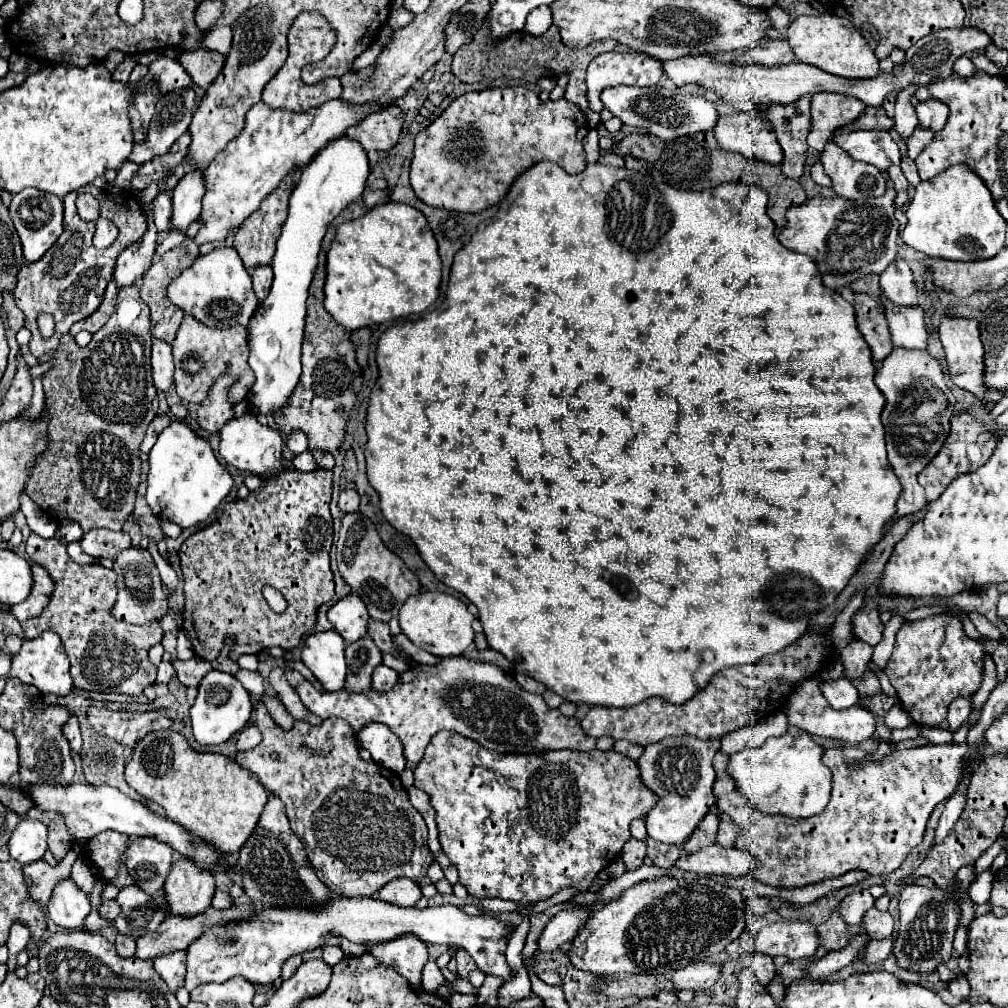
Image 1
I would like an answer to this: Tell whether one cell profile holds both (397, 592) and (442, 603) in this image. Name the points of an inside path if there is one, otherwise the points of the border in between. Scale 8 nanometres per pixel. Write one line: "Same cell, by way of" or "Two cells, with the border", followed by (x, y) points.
Two cells, with the border (402, 632), (398, 620), (399, 609), (403, 606), (405, 599), (410, 598), (411, 595), (420, 594), (422, 590)

